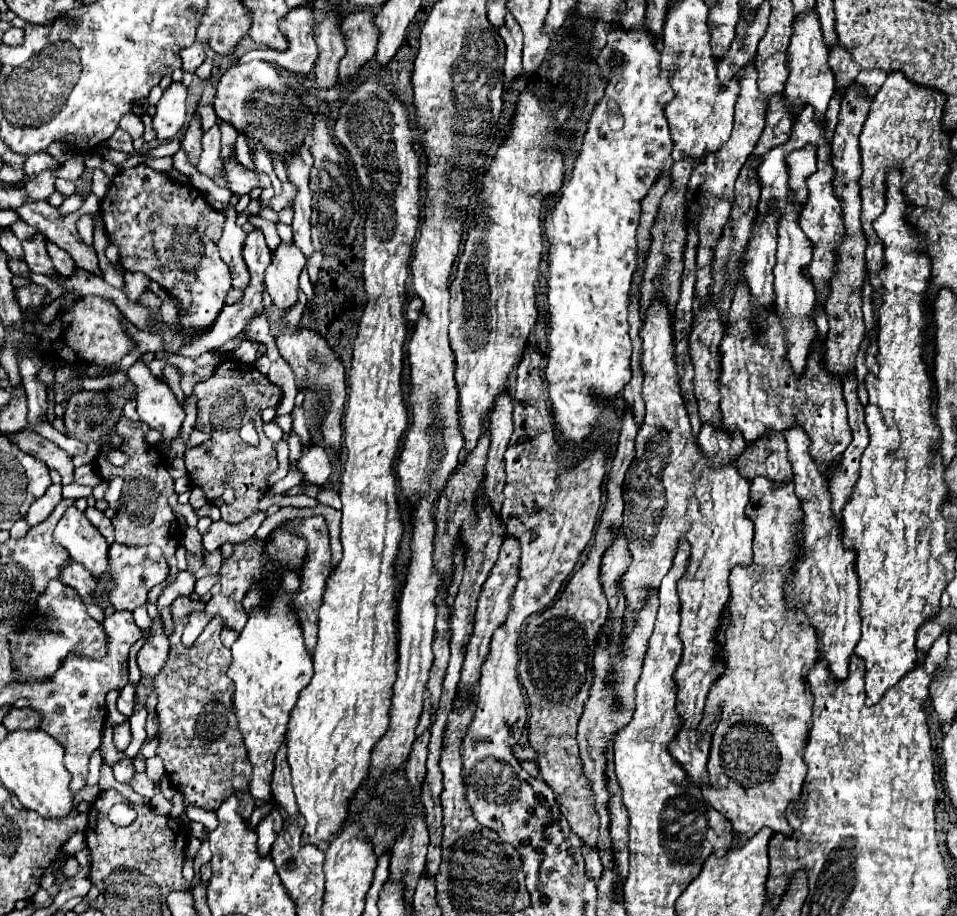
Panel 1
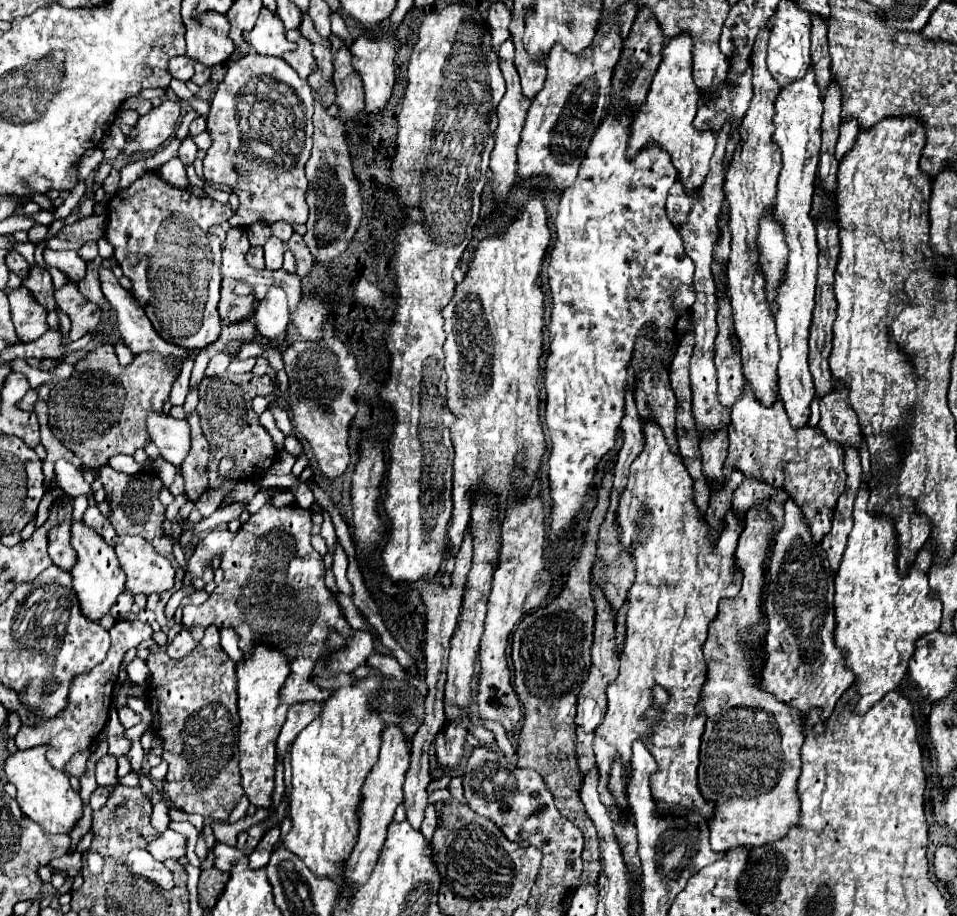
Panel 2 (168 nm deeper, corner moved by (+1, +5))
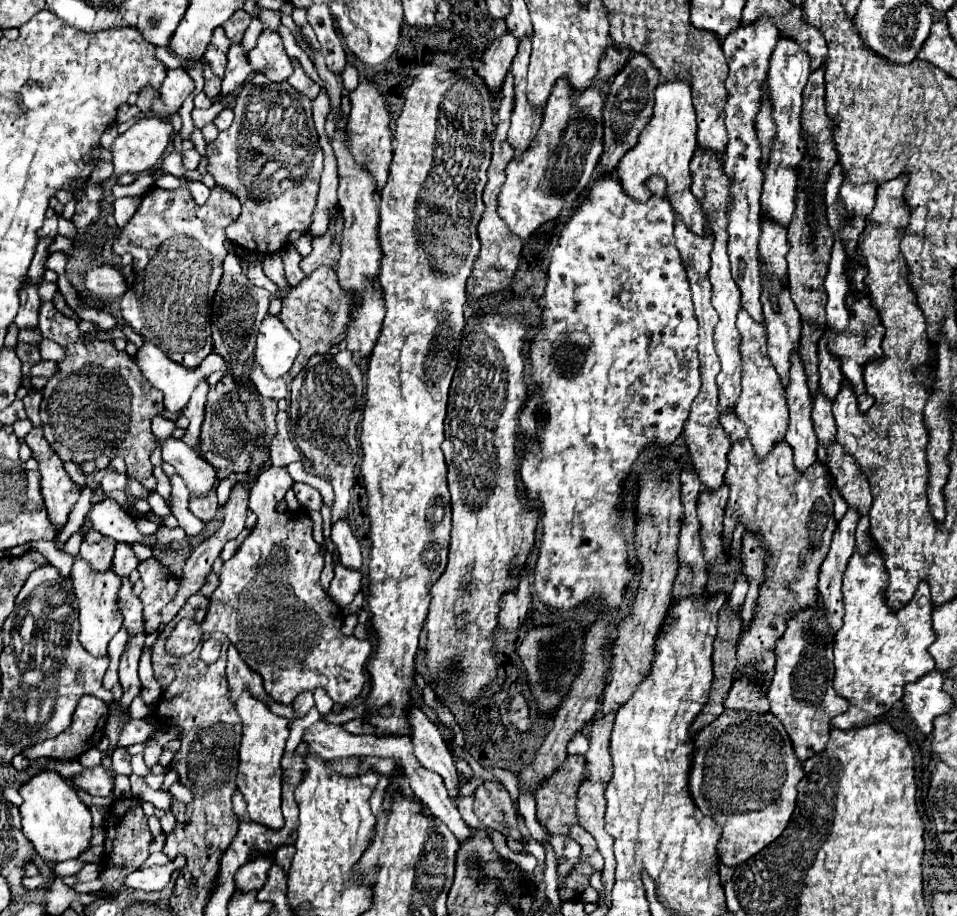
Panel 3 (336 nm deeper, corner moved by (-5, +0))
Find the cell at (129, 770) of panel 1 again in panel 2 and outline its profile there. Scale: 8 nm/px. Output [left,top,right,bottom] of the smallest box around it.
[96,755,118,787]

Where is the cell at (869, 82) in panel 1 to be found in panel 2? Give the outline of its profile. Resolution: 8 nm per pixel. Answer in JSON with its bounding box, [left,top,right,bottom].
[836,119,858,161]

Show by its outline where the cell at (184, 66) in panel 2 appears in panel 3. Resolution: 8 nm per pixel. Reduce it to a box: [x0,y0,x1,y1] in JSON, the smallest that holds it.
[152,70,194,118]

